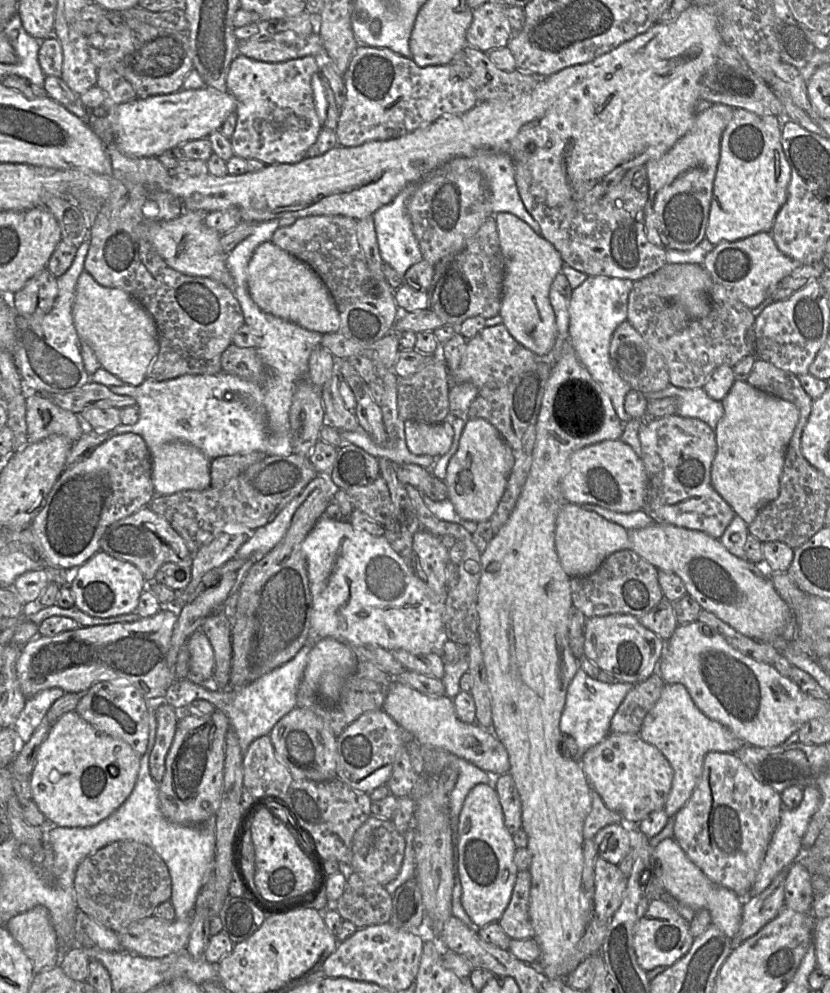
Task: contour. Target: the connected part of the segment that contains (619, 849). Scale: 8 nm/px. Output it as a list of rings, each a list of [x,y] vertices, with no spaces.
[[[622,820],[600,829],[593,838],[598,856],[618,865],[631,849],[631,827]]]

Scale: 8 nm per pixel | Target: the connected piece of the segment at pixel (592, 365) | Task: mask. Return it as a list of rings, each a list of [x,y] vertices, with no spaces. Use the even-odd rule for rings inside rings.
[[[588,276],[568,298],[570,345],[582,365],[609,396],[617,416],[623,423],[632,419],[624,407],[625,397],[631,387],[612,367],[609,350],[614,331],[627,320],[628,297],[633,284],[629,279]]]

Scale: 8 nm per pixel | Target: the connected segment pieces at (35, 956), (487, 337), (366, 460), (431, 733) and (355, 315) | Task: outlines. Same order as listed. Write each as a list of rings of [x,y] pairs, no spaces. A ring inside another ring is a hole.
[[[38,905],[13,917],[6,925],[8,932],[31,960],[34,974],[50,969],[59,964],[60,947],[55,928],[50,921],[48,909]]]
[[[504,324],[484,327],[466,342],[466,349],[461,363],[456,370],[449,372],[452,384],[470,382],[478,389],[482,387],[501,387],[510,379],[521,374],[535,358],[532,351],[517,342]]]
[[[343,442],[337,448],[332,471],[327,476],[337,489],[365,486],[380,476],[378,459],[360,447]]]
[[[392,679],[382,709],[409,732],[420,745],[447,750],[486,772],[509,773],[508,752],[493,733],[493,720],[491,729],[460,720],[455,712],[453,698],[446,695],[431,697]]]
[[[313,215],[297,218],[287,227],[279,227],[271,241],[274,245],[307,263],[322,279],[332,294],[340,317],[340,329],[348,339],[369,344],[383,338],[392,329],[402,313],[394,299],[394,291],[385,278],[376,277],[368,268],[357,239],[357,220],[341,215]]]

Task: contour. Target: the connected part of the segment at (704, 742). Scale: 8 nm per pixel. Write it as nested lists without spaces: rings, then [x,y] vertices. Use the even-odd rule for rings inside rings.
[[[681,683],[665,684],[659,700],[645,716],[639,735],[645,742],[660,750],[673,769],[672,787],[664,807],[670,819],[690,799],[701,778],[704,758],[708,753],[736,753],[746,745],[727,727],[703,714]]]

